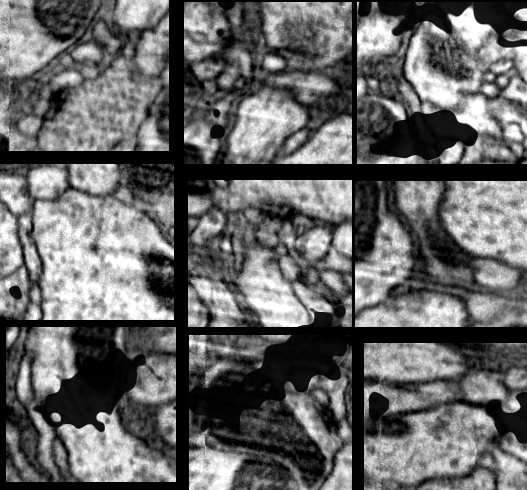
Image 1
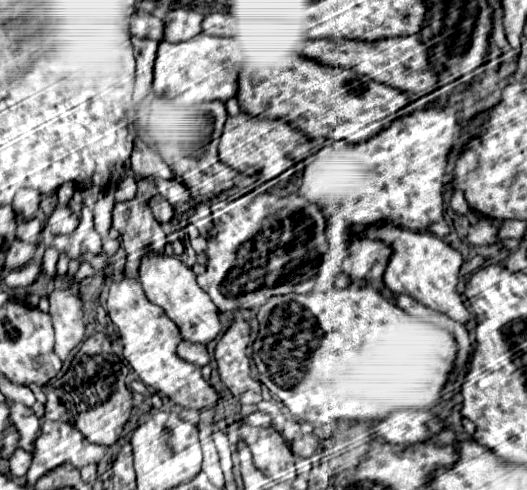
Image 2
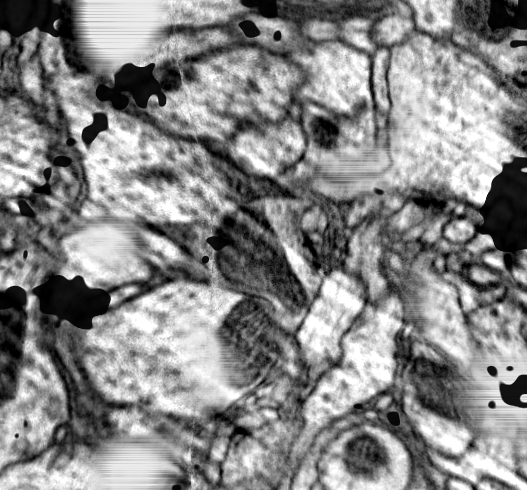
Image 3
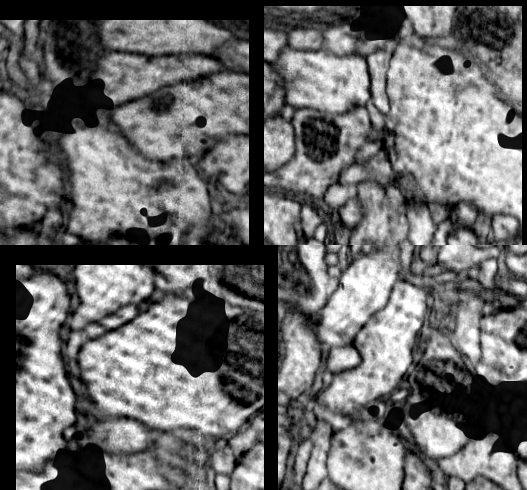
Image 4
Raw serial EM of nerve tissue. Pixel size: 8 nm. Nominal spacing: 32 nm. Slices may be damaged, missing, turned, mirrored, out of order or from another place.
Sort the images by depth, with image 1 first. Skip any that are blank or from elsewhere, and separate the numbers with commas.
1, 3, 2, 4

